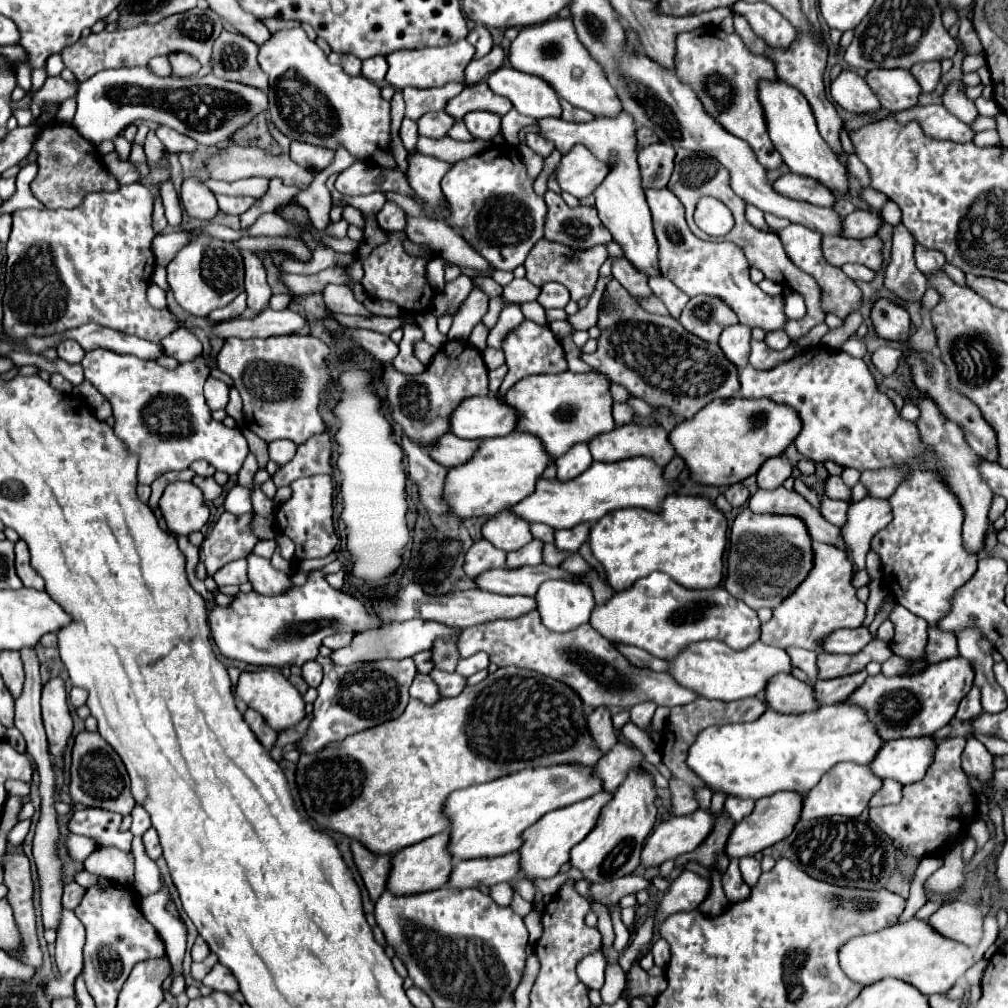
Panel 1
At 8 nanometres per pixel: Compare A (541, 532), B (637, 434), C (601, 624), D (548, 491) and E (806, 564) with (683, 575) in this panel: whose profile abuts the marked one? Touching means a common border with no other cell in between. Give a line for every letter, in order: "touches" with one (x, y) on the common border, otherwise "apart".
A: apart
B: apart
C: touches (670, 578)
D: touches (634, 507)
E: touches (727, 540)

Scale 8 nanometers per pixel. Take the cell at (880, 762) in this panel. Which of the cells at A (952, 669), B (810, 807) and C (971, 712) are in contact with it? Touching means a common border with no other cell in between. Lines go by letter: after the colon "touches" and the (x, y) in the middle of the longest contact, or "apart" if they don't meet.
A: touches (906, 738)
B: touches (872, 773)
C: apart

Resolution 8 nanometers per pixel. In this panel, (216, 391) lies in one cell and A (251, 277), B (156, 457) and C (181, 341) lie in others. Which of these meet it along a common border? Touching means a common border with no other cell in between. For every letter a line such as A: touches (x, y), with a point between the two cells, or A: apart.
A: apart
B: touches (204, 395)
C: apart

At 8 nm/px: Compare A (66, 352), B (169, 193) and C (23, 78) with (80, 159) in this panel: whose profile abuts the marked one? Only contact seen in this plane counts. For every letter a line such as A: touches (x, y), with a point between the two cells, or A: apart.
A: apart
B: apart
C: apart

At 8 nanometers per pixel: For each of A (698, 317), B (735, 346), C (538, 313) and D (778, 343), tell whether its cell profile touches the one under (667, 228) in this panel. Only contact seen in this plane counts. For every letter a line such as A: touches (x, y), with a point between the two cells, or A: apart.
A: touches (721, 299)
B: touches (744, 324)
C: apart
D: touches (775, 330)

